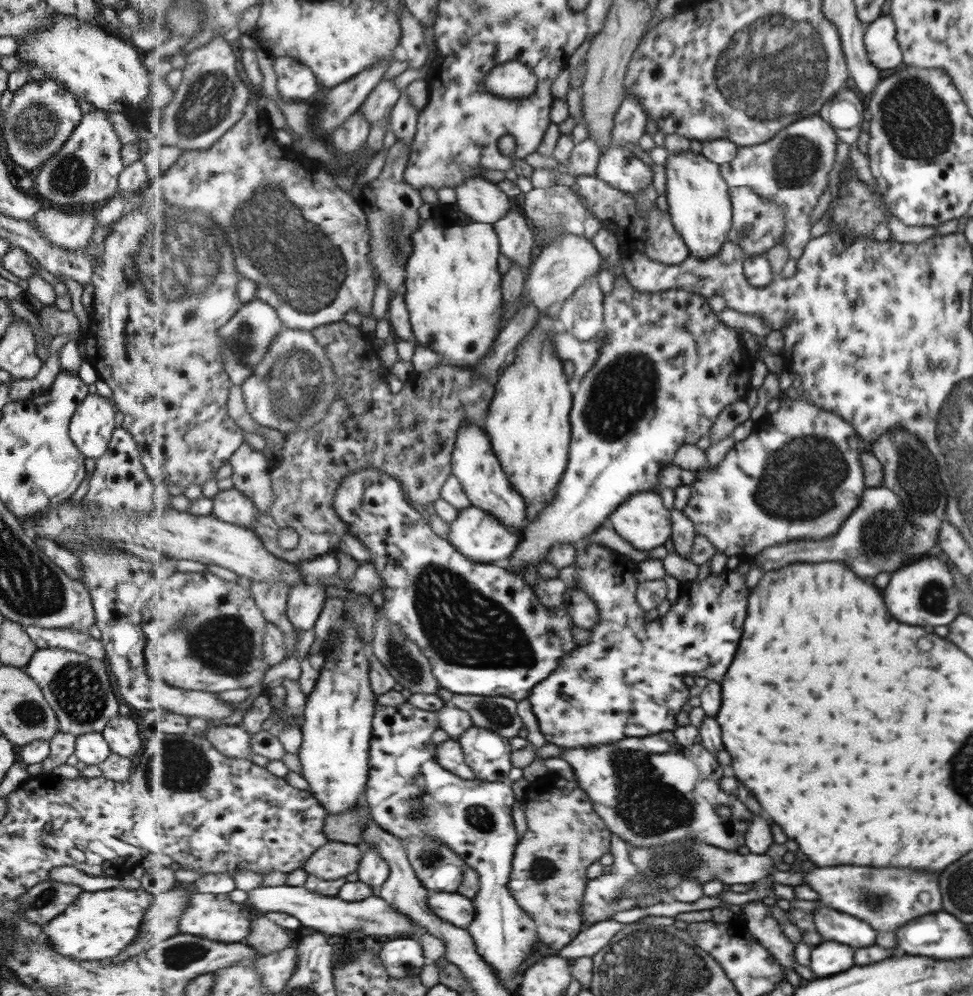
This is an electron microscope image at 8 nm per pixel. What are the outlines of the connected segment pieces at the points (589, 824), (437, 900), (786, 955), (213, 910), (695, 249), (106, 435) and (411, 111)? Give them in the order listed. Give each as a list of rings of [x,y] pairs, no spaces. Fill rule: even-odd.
[[[573,779],[567,780],[567,784],[557,784],[547,792],[547,798],[523,799],[525,804],[527,830],[524,833],[513,856],[511,866],[511,880],[509,880],[509,892],[513,894],[519,906],[528,912],[537,923],[539,941],[543,943],[549,952],[558,952],[573,942],[583,930],[582,906],[585,904],[585,892],[587,892],[590,878],[588,869],[599,861],[601,856],[611,853],[612,831],[605,825],[604,819],[596,811],[590,796],[581,788],[580,783]]]
[[[432,892],[429,894],[429,906],[441,918],[465,929],[474,921],[474,900],[458,892]]]
[[[757,901],[745,905],[739,920],[744,922],[750,934],[774,955],[774,958],[785,968],[793,970],[795,945],[781,930],[781,924],[769,915],[771,901]]]
[[[198,892],[193,894],[187,910],[183,912],[183,916],[180,918],[180,933],[222,943],[245,943],[253,920],[262,913],[247,902],[241,906],[239,903],[233,903],[233,900],[229,900],[229,898],[231,897],[227,894],[202,894]]]
[[[679,152],[670,154],[665,163],[668,212],[677,232],[684,238],[692,256],[700,260],[714,257],[728,242],[733,224],[733,207],[730,186],[721,174],[720,165],[703,153]]]
[[[88,394],[81,399],[68,425],[68,435],[84,458],[101,456],[114,431],[113,406],[105,397]]]
[[[403,91],[400,100],[392,110],[389,121],[391,130],[396,135],[397,140],[406,142],[409,147],[412,147],[418,133],[418,118],[420,113],[413,106],[406,91]]]

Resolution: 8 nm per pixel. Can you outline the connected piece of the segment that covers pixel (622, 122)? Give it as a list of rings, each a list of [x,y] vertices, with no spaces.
[[[635,95],[625,97],[616,114],[613,147],[624,147],[625,144],[639,144],[647,128],[648,112]]]

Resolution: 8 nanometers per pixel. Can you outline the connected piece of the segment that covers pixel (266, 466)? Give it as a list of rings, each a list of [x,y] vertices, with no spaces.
[[[244,443],[233,453],[229,462],[234,468],[231,476],[233,488],[253,499],[258,510],[268,513],[273,506],[275,495],[270,475],[273,467],[266,454]]]

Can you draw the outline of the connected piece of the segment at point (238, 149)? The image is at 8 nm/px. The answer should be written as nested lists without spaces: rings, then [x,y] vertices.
[[[250,104],[245,109],[243,118],[217,140],[212,148],[183,152],[183,155],[168,168],[163,178],[160,175],[155,175],[153,179],[149,180],[146,190],[155,197],[165,197],[179,212],[183,209],[195,210],[197,208],[209,213],[212,220],[225,232],[229,246],[237,254],[237,266],[241,279],[250,278],[258,282],[258,298],[268,302],[277,309],[282,324],[286,328],[313,331],[321,325],[335,324],[336,322],[343,321],[344,316],[351,311],[357,311],[363,316],[371,315],[371,306],[373,306],[375,290],[377,290],[377,280],[374,277],[374,270],[368,257],[372,235],[368,227],[367,213],[363,212],[363,208],[355,202],[355,198],[349,192],[345,192],[343,188],[337,186],[333,176],[327,174],[325,168],[315,160],[311,162],[311,166],[307,166],[311,170],[293,170],[293,162],[285,162],[285,158],[275,158],[271,154],[273,140],[269,136],[272,129],[264,109],[257,106],[257,104]]]

